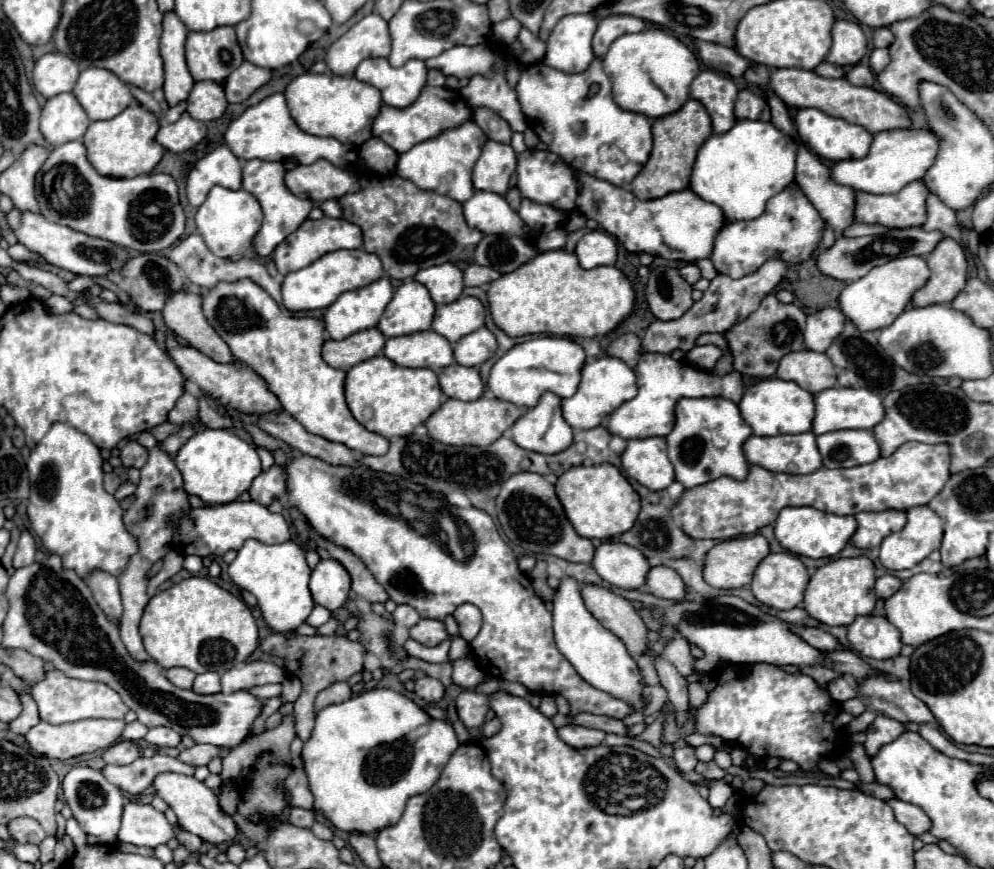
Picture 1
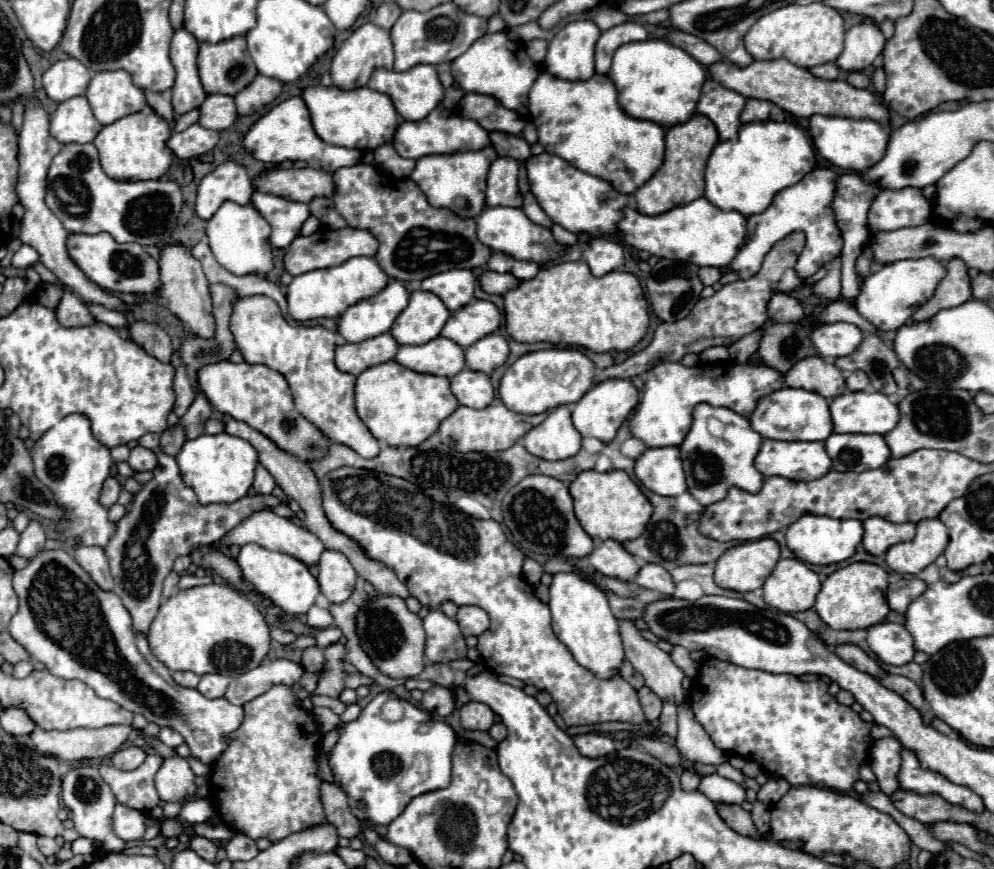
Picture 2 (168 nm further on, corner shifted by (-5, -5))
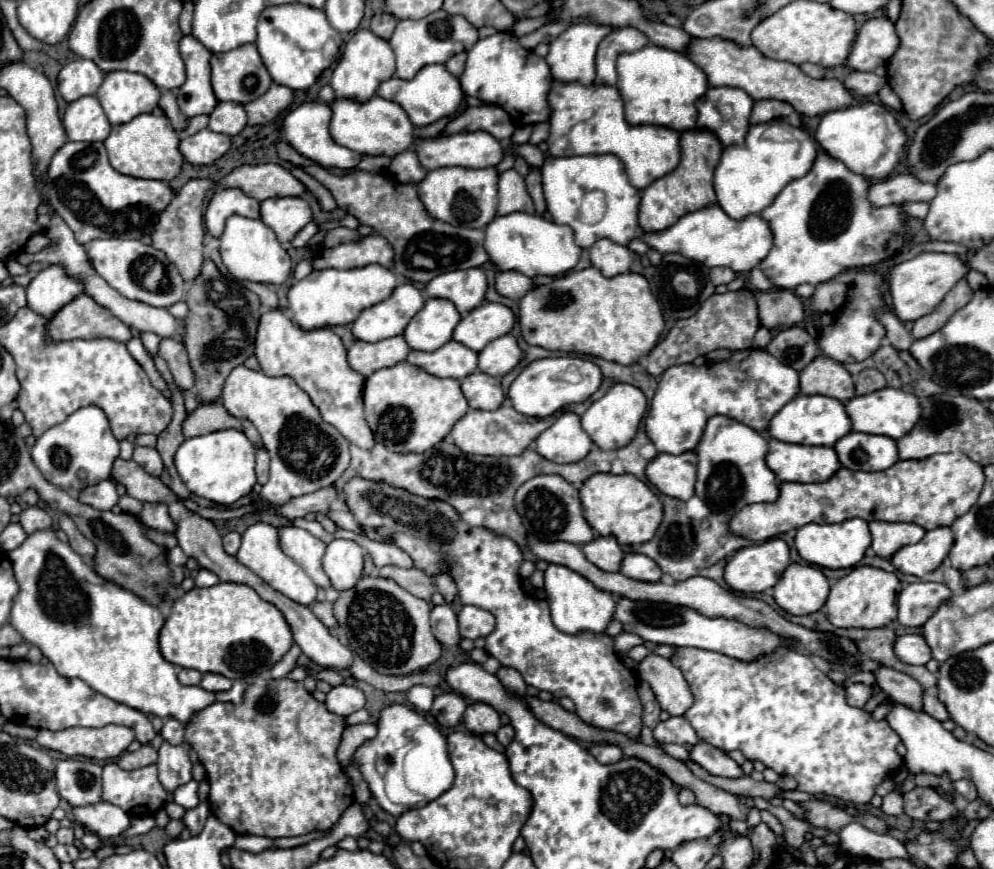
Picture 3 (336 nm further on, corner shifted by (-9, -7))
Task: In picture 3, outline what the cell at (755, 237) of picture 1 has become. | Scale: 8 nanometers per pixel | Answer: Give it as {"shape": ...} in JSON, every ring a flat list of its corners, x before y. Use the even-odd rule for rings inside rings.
{"shape":[[819,153,811,171,805,177,791,181,775,197,775,201,759,215,773,233,773,247,767,253,767,257,759,263,759,269,765,273,765,277,775,287,793,291,803,283,819,285,843,273,845,269,867,267,885,257,897,255,905,247,905,237,907,237,907,225,901,221,901,211,897,205,873,209,867,201,867,189,869,181,863,175,849,171,841,161,829,157,827,153]]}

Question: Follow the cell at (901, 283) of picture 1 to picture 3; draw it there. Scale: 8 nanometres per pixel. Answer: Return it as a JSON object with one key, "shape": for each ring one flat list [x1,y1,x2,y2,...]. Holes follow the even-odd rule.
{"shape":[[921,253,909,261,895,265,887,273,887,287,897,319,901,323,907,323,931,313,937,307,937,303,945,297,945,293,967,275,967,271,969,269,957,259,957,255,947,253]]}

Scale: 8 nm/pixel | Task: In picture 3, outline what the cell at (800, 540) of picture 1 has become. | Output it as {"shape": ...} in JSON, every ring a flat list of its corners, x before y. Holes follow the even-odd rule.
{"shape":[[849,519,833,525,809,523,797,529,797,535,795,535,795,547,799,555,817,567,829,567,829,569,845,569,845,567,857,565,863,559,865,549,869,545,871,545,871,535,869,535,867,521,863,519]]}

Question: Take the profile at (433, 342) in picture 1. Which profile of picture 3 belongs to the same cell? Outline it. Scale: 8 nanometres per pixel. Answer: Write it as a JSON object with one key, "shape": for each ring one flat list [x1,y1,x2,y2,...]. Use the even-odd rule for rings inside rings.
{"shape":[[449,341,431,353,411,351,407,355,407,361,435,377,463,379,477,371,477,353,457,341]]}

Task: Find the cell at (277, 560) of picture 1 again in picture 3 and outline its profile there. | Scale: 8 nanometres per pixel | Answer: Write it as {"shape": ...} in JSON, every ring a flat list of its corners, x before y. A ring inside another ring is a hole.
{"shape":[[255,523,251,525,245,533,243,533,243,541,237,553,237,559,247,565,253,573,257,573,265,583,269,583,275,591,283,593,285,597,289,597,295,603,301,605,311,605,317,599,317,585,311,581,311,577,303,571,301,565,297,565,291,557,287,557,281,549,279,549,279,541,273,537,271,533,271,525,265,523]]}

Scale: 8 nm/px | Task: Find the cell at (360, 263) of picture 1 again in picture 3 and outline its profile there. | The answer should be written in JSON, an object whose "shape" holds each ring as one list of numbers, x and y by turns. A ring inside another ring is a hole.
{"shape":[[375,263,349,271,339,271,339,269,313,271,289,289,289,309,293,313,293,321,305,331,327,325,329,327,345,325,353,323,357,319,357,313,361,313,361,309,367,309,369,305,375,305,385,297,389,297,389,293,395,287,397,287,395,273]]}

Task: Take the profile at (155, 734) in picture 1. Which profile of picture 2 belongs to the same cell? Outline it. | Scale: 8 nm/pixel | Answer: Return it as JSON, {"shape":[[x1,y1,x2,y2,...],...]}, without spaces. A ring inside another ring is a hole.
{"shape":[[163,727,161,729,161,733,159,733,159,739,165,743,165,745,169,745,169,747,179,747,181,743,183,743,183,737,177,733,177,731,173,731,171,727]]}

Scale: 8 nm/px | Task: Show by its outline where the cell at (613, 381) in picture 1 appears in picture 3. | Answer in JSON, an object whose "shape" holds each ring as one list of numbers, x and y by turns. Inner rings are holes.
{"shape":[[615,383,601,399,593,401,589,409,581,415,581,427,597,447,601,447,603,451,615,451,625,447,635,437,645,409,647,409,647,399,637,387,629,383]]}

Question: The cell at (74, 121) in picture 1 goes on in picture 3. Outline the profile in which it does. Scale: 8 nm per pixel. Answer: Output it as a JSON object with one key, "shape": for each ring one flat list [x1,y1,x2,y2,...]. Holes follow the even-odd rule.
{"shape":[[81,97,67,105,63,127,69,141,103,141,111,125,97,101,97,97]]}

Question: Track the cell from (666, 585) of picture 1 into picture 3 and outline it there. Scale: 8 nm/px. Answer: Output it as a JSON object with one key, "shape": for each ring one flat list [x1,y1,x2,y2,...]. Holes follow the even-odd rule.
{"shape":[[629,553,625,555,623,563,621,563,621,573,629,579,635,579,635,581,649,581,649,583,655,583,655,581,661,581,661,567,645,557,645,555,637,555,637,553]]}

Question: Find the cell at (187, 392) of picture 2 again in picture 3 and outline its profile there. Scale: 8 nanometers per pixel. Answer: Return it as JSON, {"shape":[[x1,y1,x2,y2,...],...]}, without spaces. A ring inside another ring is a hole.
{"shape":[[161,339,159,353,167,361,177,389,189,391,193,387,193,371,189,367,189,357,183,343,177,339]]}

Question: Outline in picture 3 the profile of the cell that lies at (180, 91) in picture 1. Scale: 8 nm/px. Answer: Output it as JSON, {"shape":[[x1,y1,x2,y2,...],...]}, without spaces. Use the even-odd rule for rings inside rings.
{"shape":[[185,35,181,39,179,51,187,69,187,81,179,87,179,109,185,117,209,115,217,105,217,97,213,95,209,81,211,53,193,35]]}

